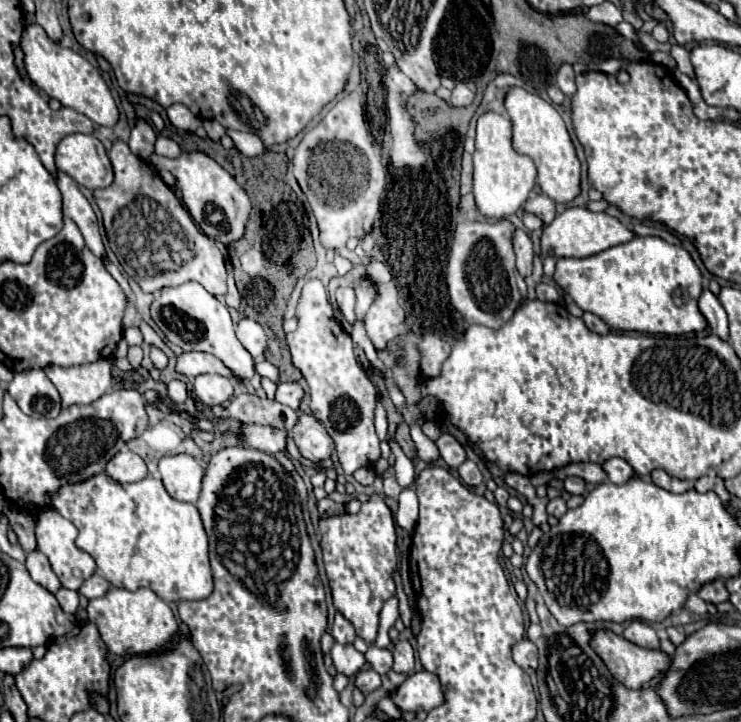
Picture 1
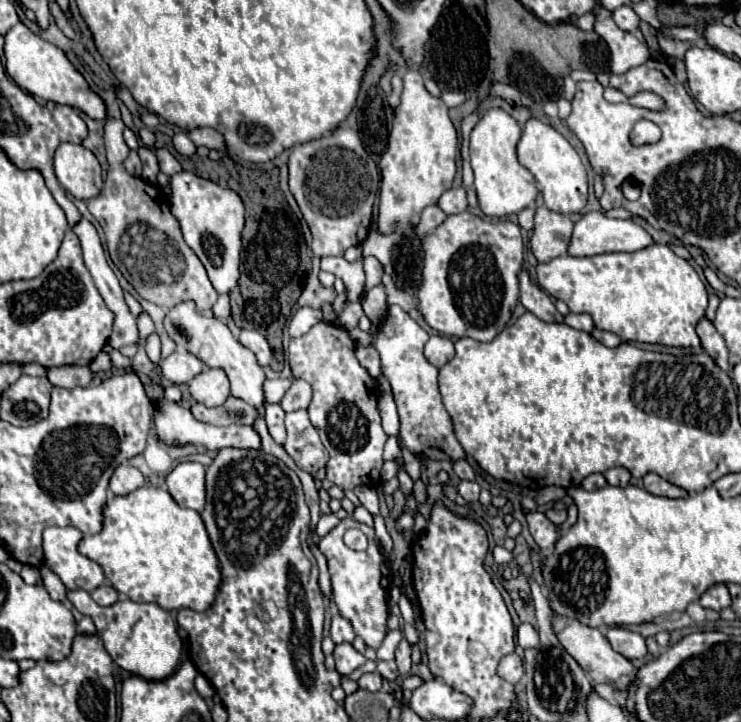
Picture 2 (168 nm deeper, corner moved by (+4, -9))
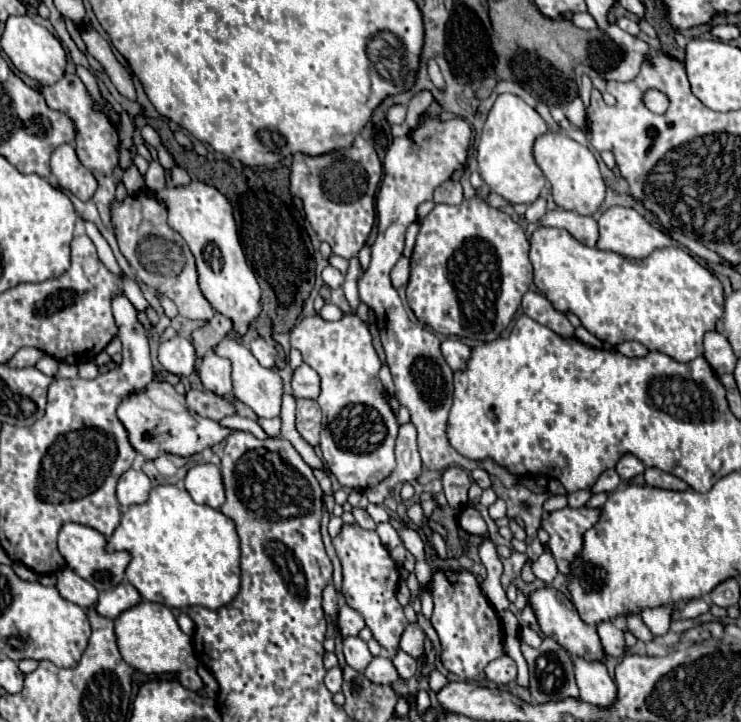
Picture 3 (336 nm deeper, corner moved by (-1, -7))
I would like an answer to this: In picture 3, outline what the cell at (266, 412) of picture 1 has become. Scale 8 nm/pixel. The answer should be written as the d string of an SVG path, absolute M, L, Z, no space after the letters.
M190 390L186 394L186 402L194 412L198 412L200 416L210 418L210 420L222 420L226 416L236 414L236 406L230 400L204 392L204 390Z

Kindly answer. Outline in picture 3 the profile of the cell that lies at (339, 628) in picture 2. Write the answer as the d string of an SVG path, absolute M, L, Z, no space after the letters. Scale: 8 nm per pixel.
M342 604L340 612L338 612L338 626L340 626L340 632L344 638L346 636L358 636L358 632L364 628L364 620L348 604Z

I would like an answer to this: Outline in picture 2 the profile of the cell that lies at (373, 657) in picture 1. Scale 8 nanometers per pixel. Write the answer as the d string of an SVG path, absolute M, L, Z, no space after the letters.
M395 660L379 662L379 664L377 664L377 672L379 672L383 678L387 678L387 680L397 680L397 678L401 676L401 674L399 674L399 670L397 670Z

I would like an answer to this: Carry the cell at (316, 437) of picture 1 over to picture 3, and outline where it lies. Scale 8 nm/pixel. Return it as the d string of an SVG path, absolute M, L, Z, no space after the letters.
M298 398L298 408L296 408L296 430L300 432L300 436L312 446L318 446L320 440L320 408L316 400L308 400L308 398Z

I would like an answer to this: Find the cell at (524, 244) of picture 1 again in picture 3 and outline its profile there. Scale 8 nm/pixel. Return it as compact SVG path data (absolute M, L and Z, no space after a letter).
M528 290L522 298L522 310L532 320L548 326L560 336L574 336L574 326L568 322L568 318L558 312L546 296L542 296L538 290Z

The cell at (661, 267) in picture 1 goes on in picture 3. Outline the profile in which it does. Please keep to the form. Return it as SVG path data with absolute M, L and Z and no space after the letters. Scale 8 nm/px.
M540 226L530 240L530 260L534 266L534 284L544 290L554 308L560 312L574 312L594 336L608 344L638 340L648 350L658 350L674 360L690 362L702 356L702 336L704 332L714 330L716 320L724 312L722 284L708 268L700 266L682 248L660 248L654 250L646 260L628 260L616 252L588 248L574 240L566 230Z

